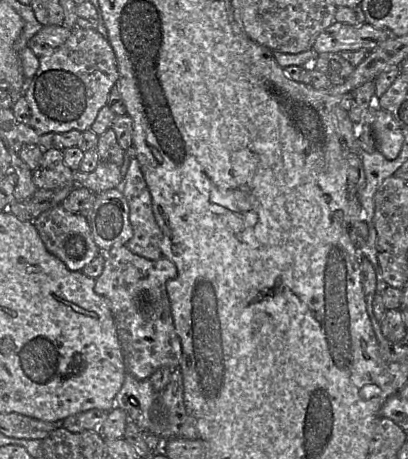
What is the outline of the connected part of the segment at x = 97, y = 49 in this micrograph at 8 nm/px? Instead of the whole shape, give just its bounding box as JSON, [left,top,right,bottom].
[25,28,119,134]

